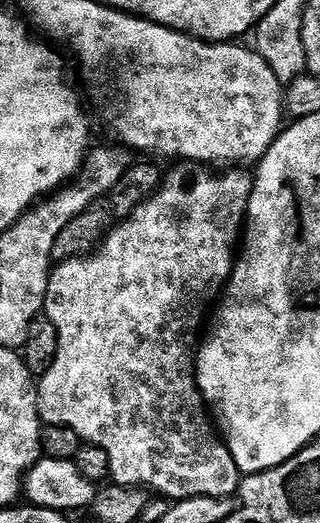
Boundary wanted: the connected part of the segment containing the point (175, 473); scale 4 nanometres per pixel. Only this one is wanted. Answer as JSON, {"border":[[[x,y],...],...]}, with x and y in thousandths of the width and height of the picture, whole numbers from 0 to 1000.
{"border":[[[584,308],[541,319],[550,321],[528,335],[522,329],[509,337],[488,371],[472,373],[400,417],[372,421],[325,455],[325,463],[284,488],[253,488],[247,495],[206,495],[166,509],[150,530],[134,600],[159,614],[181,637],[181,675],[169,683],[169,698],[156,698],[150,711],[122,719],[119,725],[125,797],[153,816],[194,813],[206,820],[231,820],[231,828],[244,828],[244,836],[266,849],[319,859],[344,881],[338,906],[359,929],[459,935],[528,958],[559,958],[594,950],[709,954],[734,948],[734,939],[741,945],[753,937],[756,910],[719,859],[681,830],[678,818],[644,784],[625,746],[613,742],[606,665],[616,662],[619,642],[641,623],[656,589],[678,577],[681,566],[697,558],[713,532],[725,526],[731,489],[744,480],[744,459],[753,455],[775,407],[791,337],[778,329],[772,335],[763,329],[772,325],[763,323],[713,323],[703,325],[713,327],[703,335],[672,335],[663,329],[672,325]]]}

